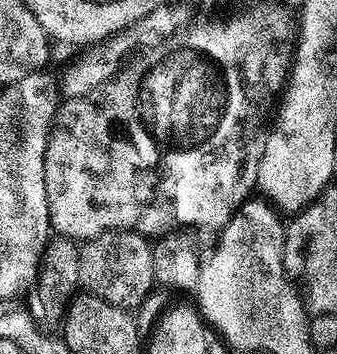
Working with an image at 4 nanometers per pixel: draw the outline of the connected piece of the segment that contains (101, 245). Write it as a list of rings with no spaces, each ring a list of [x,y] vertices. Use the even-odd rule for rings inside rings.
[[[106,231],[95,239],[88,239],[79,247],[81,277],[84,292],[96,295],[109,305],[134,312],[147,299],[151,287],[156,286],[153,271],[152,244],[135,231]]]

